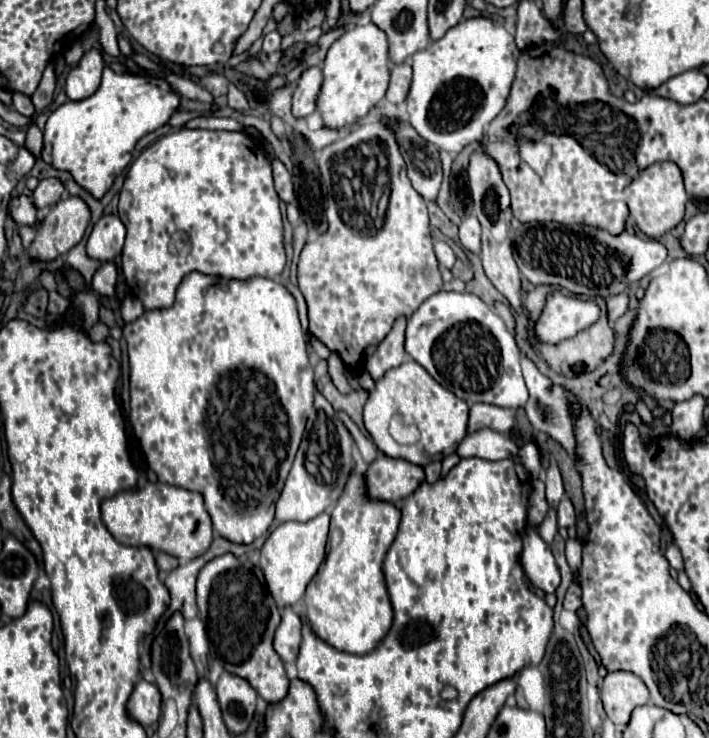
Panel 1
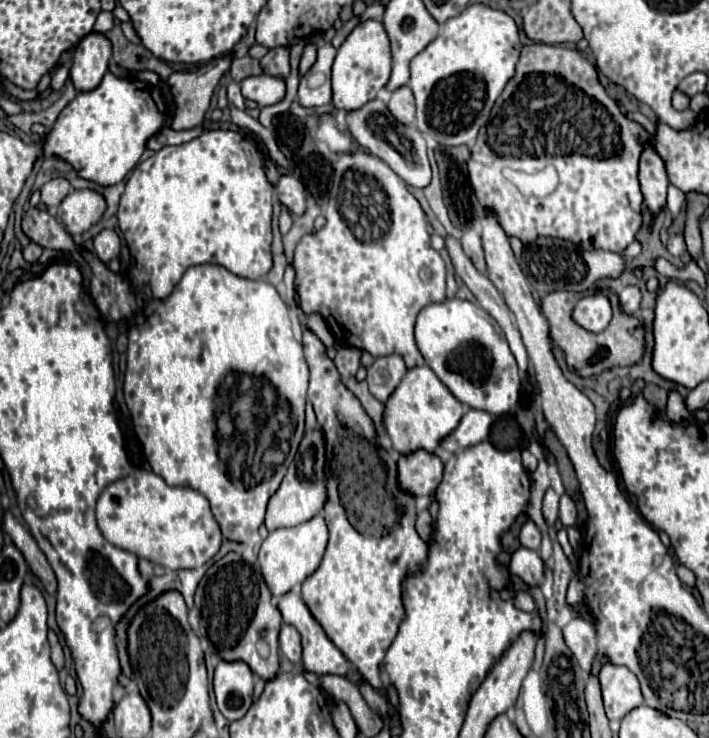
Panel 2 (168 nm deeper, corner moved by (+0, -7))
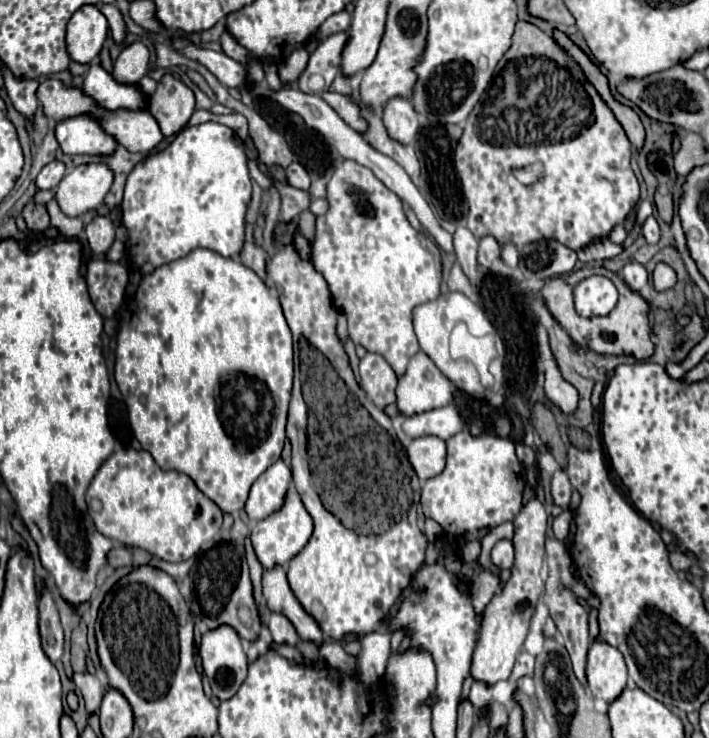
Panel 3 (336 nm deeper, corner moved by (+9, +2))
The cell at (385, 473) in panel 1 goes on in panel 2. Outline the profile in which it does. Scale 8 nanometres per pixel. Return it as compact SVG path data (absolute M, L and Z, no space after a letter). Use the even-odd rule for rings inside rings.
M417 449L397 461L399 485L415 497L431 495L443 479L443 459L437 453Z

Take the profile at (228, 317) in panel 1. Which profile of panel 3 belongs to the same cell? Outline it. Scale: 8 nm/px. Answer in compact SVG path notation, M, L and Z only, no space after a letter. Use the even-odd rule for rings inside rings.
M196 248L188 256L174 260L170 264L164 264L154 270L154 274L148 274L142 278L138 290L136 290L136 310L130 316L130 320L124 320L118 332L118 352L116 352L116 372L114 372L116 384L124 396L124 402L128 406L128 422L132 426L132 432L140 446L148 450L154 458L154 462L162 470L178 470L188 474L198 490L208 496L224 514L238 514L244 508L244 502L248 500L248 492L252 488L252 482L272 462L276 462L282 456L282 448L286 442L286 420L288 420L288 404L290 404L290 392L292 392L292 380L294 380L294 348L292 348L292 332L288 330L288 324L284 320L278 296L272 288L268 288L254 270L244 266L242 262L236 262L232 258L224 258L214 250ZM268 396L272 404L262 404L262 398ZM254 400L254 402L252 402ZM258 400L258 404L256 404Z

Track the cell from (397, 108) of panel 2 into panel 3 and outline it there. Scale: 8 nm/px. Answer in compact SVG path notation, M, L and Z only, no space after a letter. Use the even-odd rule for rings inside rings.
M396 96L384 104L384 126L388 134L402 144L410 144L416 138L418 116L408 98Z

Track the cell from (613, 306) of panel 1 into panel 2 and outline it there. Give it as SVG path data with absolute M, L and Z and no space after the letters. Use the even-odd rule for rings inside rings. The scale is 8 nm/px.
M625 287L621 293L619 293L619 301L621 301L621 307L627 311L627 313L635 313L641 305L641 291L639 287Z

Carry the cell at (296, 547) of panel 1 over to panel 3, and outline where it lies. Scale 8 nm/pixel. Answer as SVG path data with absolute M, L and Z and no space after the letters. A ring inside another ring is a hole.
M290 488L288 496L286 496L286 504L282 506L282 510L278 510L276 514L260 520L254 528L252 528L252 546L256 552L256 558L260 560L264 570L276 568L276 566L288 566L288 562L300 554L300 550L308 544L310 536L314 530L314 522L312 516L308 514L308 510L304 508L300 496L296 494L294 488Z

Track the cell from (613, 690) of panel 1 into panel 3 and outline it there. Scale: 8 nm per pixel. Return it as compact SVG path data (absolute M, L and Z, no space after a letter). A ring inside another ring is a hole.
M602 640L592 642L588 650L586 678L594 698L606 700L608 704L614 702L616 698L620 698L628 682L624 656Z

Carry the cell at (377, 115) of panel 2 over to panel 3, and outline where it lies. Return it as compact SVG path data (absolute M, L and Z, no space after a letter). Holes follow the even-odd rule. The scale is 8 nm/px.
M324 92L322 96L334 110L336 114L340 114L340 118L352 126L356 132L364 134L368 130L368 120L360 114L362 112L362 106L360 102L354 102L352 96L348 94L334 94L334 92Z

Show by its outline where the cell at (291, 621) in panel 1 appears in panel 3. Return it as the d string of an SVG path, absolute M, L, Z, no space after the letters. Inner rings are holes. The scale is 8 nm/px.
M272 614L268 620L268 628L272 632L272 638L276 644L290 644L296 646L298 644L298 634L292 626L292 622L284 616L284 614Z

